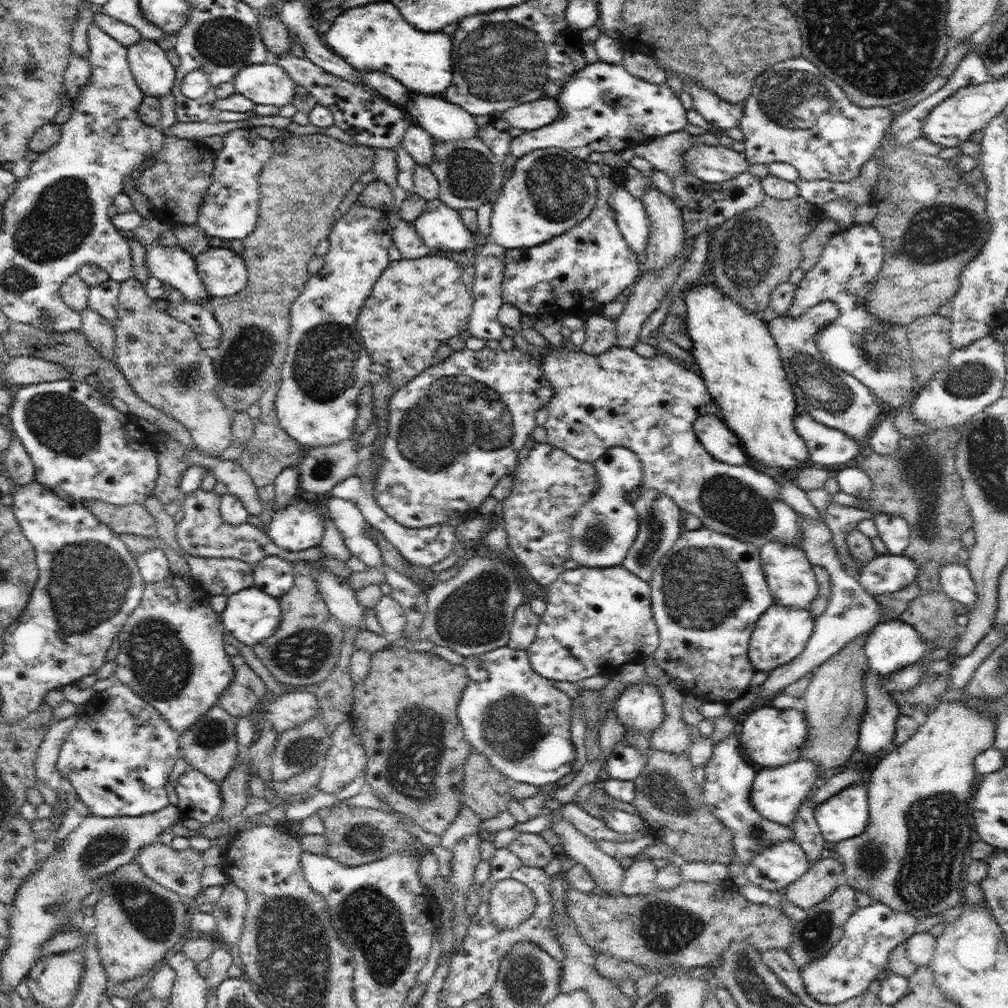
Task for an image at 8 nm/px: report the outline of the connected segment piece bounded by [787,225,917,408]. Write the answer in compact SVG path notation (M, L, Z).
M870 225L848 229L844 235L839 232L828 240L820 262L805 272L804 278L796 285L793 304L787 313L791 317L800 317L824 300L836 304L841 314L827 328L816 332L816 347L833 367L867 386L879 402L898 408L916 398L916 372L908 343L908 327L883 324L878 316L869 313L867 297L881 272L883 257L883 239Z

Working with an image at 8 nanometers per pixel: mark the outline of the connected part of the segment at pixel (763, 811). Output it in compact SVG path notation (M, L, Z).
M800 759L797 762L784 764L777 768L757 768L749 791L752 806L760 812L760 816L764 816L772 822L784 824L784 826L790 825L795 819L795 811L802 805L802 802L806 802L821 782L818 780L820 773L815 767L814 762Z

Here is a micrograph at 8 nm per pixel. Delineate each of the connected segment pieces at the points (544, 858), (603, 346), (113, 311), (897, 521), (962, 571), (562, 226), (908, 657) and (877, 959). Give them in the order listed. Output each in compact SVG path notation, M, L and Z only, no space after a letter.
M521 832L509 846L509 850L522 864L544 868L555 858L552 846L549 846L539 834Z
M603 314L588 316L585 320L585 332L586 340L580 350L588 354L601 355L616 346L616 323Z
M109 278L106 282L90 289L87 308L100 314L100 316L104 316L108 322L114 325L116 314L118 314L117 307L120 288L120 282Z
M885 513L875 514L872 519L887 552L902 555L910 540L910 527L907 521L902 516Z
M948 563L940 567L940 586L956 605L972 606L976 601L974 584L967 565Z
M548 147L536 149L520 157L507 174L500 197L492 205L491 234L489 239L504 248L530 248L560 237L568 229L584 220L596 205L598 186L596 177L588 171L588 162L567 150Z
M900 619L878 623L866 637L864 645L868 666L879 675L887 676L915 664L934 650L910 624Z
M882 903L858 907L844 924L842 938L826 954L800 969L806 992L817 1002L830 1005L840 1005L859 996L868 989L878 972L888 969L890 952L910 938L919 920L925 919L926 916L894 912Z

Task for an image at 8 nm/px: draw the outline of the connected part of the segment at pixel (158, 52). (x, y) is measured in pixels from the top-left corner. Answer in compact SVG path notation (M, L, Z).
M144 38L138 40L136 44L127 48L127 58L136 84L144 94L164 98L173 91L172 86L174 86L174 80L176 80L177 68L172 66L167 57L167 52L156 41Z

